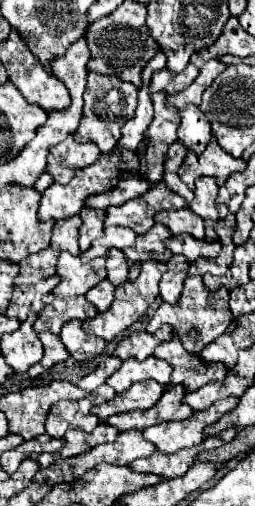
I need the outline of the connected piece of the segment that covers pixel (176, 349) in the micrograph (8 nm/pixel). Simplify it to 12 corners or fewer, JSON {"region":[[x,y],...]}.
{"region":[[180,339],[160,343],[156,359],[172,365],[170,385],[192,393],[206,383],[222,381],[222,365],[204,365]]}

